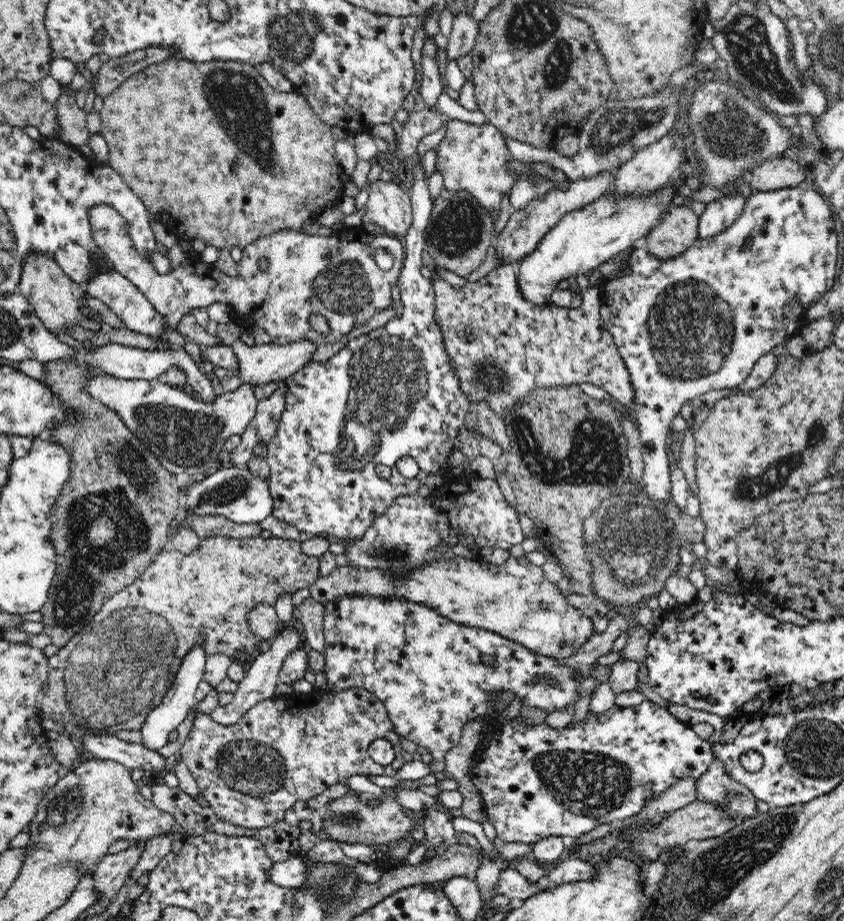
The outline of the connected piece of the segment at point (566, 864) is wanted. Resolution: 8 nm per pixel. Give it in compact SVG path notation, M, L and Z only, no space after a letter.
M571 857L553 866L546 877L548 882L555 886L576 881L592 880L597 875L597 870L597 864L593 864L591 860Z

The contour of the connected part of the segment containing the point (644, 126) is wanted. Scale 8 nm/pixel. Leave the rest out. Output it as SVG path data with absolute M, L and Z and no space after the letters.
M668 84L650 97L606 101L587 118L579 134L579 150L571 159L561 156L554 148L536 148L508 137L506 137L506 146L515 159L523 162L547 162L551 167L562 170L570 181L588 180L604 173L614 174L636 152L670 132L680 112L680 94L684 94L683 87L680 92L679 90L672 92Z

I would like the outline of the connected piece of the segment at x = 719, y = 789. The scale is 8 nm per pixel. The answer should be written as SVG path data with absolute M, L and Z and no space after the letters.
M714 760L706 774L696 781L697 800L703 799L714 804L727 804L731 816L743 821L746 817L758 814L757 798L742 784L736 783L726 771L724 765Z

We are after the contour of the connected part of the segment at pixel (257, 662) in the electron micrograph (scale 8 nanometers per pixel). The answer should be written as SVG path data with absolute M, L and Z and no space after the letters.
M292 626L282 628L271 640L271 647L265 652L256 654L247 662L244 677L238 682L238 689L233 694L232 701L225 706L218 706L209 715L213 721L222 725L231 726L237 724L250 708L256 706L262 700L270 700L274 696L276 684L279 682L279 670L282 668L287 656L299 648L299 639L296 629Z

